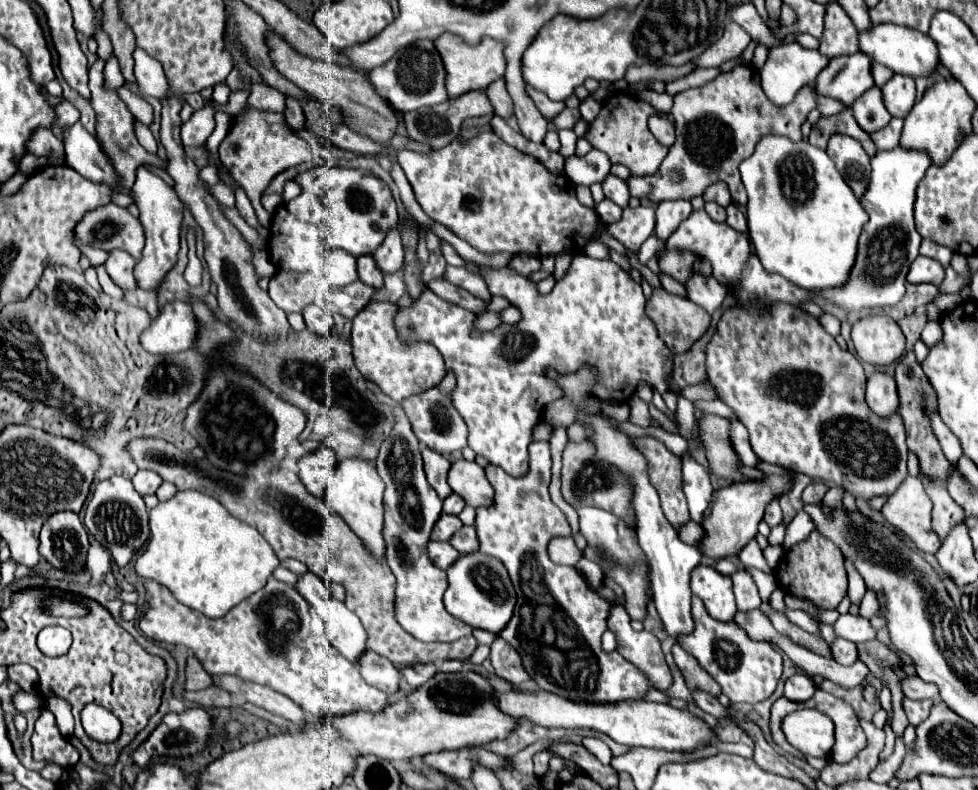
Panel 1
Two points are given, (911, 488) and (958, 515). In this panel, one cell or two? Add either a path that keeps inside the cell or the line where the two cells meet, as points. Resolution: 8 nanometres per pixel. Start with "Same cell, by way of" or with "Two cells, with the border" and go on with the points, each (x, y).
Two cells, with the border (918, 478), (923, 481), (927, 494), (931, 499), (932, 527), (935, 531), (935, 534), (940, 538), (940, 541), (942, 541)

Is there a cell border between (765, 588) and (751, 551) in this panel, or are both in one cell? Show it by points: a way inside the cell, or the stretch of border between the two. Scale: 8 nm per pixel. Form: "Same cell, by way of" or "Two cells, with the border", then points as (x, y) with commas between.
Two cells, with the border (748, 569), (754, 568), (756, 570), (766, 572), (766, 574), (773, 574)

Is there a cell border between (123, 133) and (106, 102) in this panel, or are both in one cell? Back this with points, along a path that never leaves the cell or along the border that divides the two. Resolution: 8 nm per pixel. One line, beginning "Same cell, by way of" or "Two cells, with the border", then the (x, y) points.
Same cell, by way of (115, 117)

